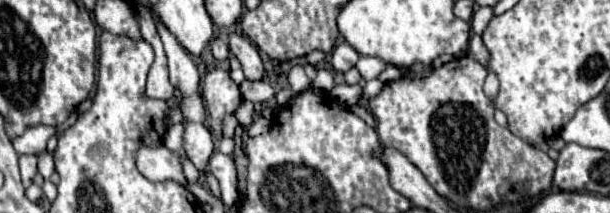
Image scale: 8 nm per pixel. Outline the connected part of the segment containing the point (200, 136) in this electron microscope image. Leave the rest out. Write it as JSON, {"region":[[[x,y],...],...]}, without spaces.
{"region":[[[186,122],[186,124],[184,124],[182,144],[184,144],[184,150],[188,152],[188,158],[190,158],[200,170],[204,170],[206,164],[208,164],[208,158],[210,158],[212,152],[214,152],[214,142],[212,142],[210,128],[204,126],[204,124]]]}

